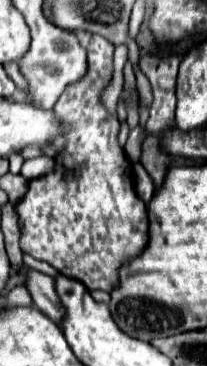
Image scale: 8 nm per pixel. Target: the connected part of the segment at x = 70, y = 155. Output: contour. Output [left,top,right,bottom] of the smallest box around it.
[16,31,148,291]

